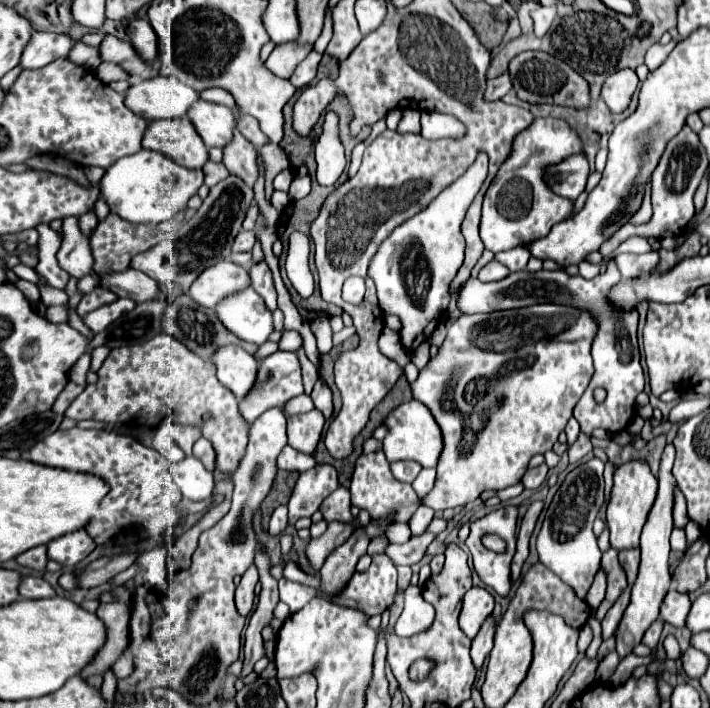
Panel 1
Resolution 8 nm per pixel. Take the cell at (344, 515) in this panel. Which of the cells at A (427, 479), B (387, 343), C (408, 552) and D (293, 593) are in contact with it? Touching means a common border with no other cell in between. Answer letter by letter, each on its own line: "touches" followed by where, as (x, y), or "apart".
A: apart
B: apart
C: apart
D: apart

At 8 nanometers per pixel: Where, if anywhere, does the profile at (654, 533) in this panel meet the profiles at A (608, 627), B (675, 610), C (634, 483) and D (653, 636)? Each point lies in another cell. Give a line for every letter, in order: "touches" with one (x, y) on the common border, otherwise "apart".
A: touches (623, 611)
B: touches (662, 600)
C: touches (648, 512)
D: touches (647, 628)

